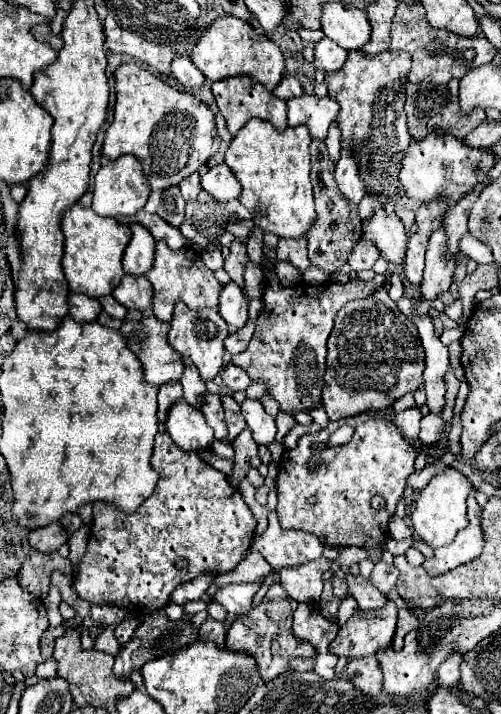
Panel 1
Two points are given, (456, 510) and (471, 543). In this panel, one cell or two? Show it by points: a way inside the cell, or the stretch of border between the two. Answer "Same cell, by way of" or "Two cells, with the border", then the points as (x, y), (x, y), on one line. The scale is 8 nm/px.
Two cells, with the border (435, 550), (444, 547), (444, 545), (452, 544), (453, 540), (456, 539), (456, 535), (468, 526), (467, 498), (473, 486)

